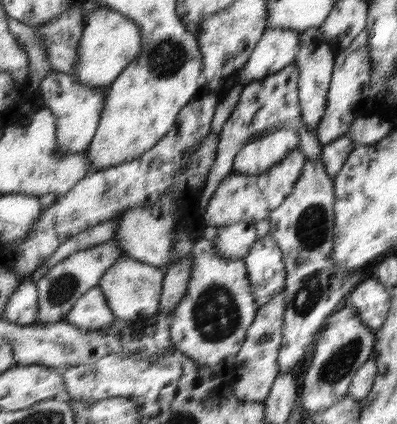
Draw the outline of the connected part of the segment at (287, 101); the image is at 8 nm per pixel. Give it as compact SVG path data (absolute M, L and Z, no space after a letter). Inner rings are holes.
M295 64L277 71L263 80L255 81L243 88L233 112L229 115L220 132L220 146L216 153L216 161L208 173L208 181L203 191L203 199L199 210L205 211L211 196L215 193L220 181L223 181L233 169L235 156L251 139L261 138L278 131L294 130L299 134L300 147L298 150L307 155L307 159L322 159L322 147L317 141L316 134L309 132L301 120L301 105L298 97L299 73Z

